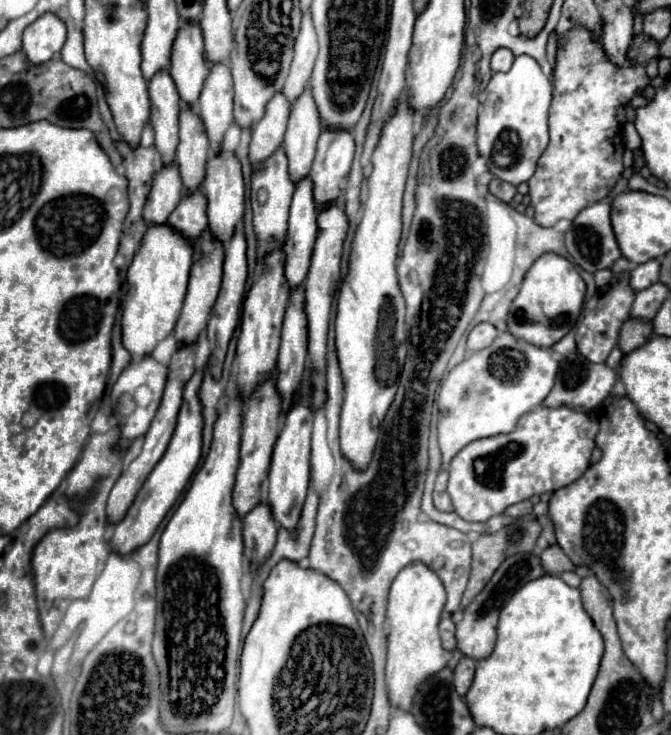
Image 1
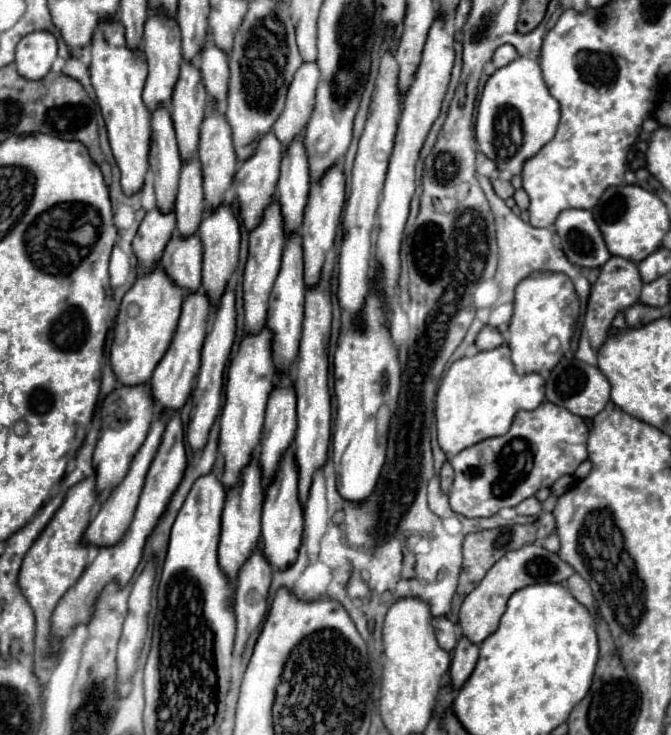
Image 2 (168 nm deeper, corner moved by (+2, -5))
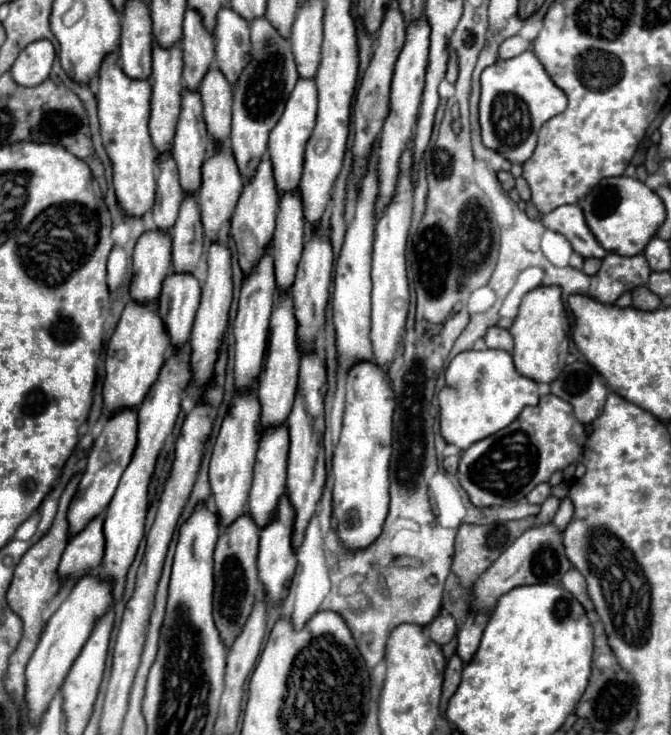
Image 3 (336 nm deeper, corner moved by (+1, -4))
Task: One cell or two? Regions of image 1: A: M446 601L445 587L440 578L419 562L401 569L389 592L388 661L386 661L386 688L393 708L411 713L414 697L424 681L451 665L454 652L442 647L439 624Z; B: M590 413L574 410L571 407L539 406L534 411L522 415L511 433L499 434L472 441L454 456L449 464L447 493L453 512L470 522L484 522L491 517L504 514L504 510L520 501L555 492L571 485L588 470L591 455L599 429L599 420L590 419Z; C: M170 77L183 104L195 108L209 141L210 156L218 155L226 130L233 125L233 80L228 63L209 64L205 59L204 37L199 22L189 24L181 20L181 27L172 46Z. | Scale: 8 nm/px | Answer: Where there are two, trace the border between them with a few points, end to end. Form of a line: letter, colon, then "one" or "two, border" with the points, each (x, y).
A: one
B: one
C: two, border (210, 65), (209, 72), (203, 80), (202, 88), (194, 105), (195, 107)

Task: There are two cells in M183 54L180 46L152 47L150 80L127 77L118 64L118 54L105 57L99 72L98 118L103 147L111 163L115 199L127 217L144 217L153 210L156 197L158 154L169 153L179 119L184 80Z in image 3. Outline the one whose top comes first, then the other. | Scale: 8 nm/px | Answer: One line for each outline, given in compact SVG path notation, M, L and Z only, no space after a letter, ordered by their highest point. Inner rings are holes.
M154 44L152 47L152 75L150 78L152 94L149 131L157 154L169 153L175 137L176 126L181 111L182 92L184 92L182 57L183 54L179 45L163 48L160 45Z
M118 54L105 57L99 72L98 118L103 147L111 163L115 199L127 217L144 217L153 210L158 174L157 151L149 131L152 85L150 80L127 77L118 64Z

